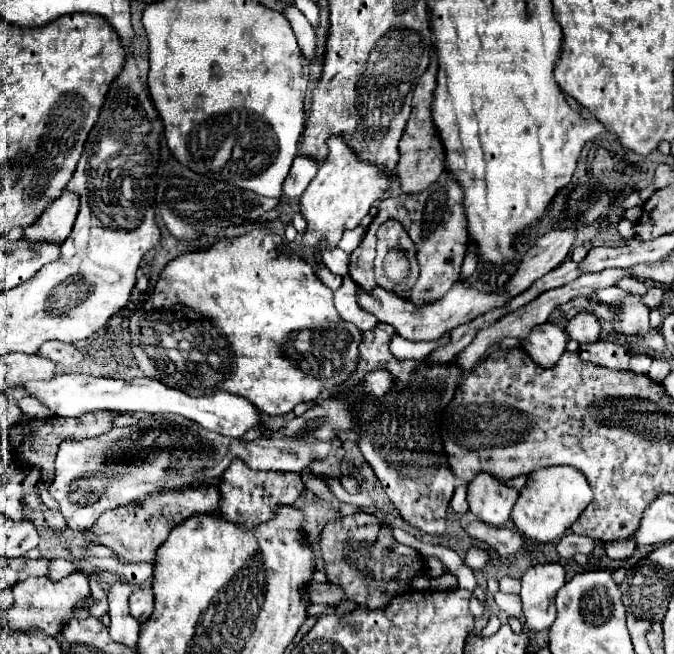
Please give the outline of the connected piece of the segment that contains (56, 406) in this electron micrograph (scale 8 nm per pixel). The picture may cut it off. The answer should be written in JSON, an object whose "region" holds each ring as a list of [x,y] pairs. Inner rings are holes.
{"region":[[[61,374],[51,382],[29,382],[23,390],[39,400],[45,408],[49,408],[51,416],[83,416],[87,412],[103,412],[103,410],[117,410],[117,412],[151,412],[151,414],[179,414],[183,418],[191,418],[199,422],[199,426],[207,430],[215,430],[223,436],[241,438],[249,428],[259,426],[259,414],[251,402],[239,398],[229,392],[217,392],[211,396],[193,398],[185,392],[169,388],[153,378],[135,378],[135,380],[117,380],[117,378],[95,378],[87,374]]]}

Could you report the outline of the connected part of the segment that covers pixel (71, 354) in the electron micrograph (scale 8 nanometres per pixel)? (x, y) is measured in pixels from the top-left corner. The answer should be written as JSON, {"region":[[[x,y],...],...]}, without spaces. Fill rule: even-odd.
{"region":[[[49,340],[49,342],[45,342],[45,344],[39,348],[39,356],[49,358],[49,360],[53,360],[55,364],[61,364],[61,366],[79,364],[81,358],[83,358],[83,354],[81,354],[73,344],[59,342],[59,340]]]}

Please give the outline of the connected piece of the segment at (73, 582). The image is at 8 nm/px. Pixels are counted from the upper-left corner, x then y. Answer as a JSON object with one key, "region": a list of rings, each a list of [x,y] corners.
{"region":[[[73,572],[67,578],[53,582],[49,578],[25,578],[13,586],[13,606],[7,610],[7,626],[15,632],[27,632],[31,628],[39,628],[47,632],[47,636],[59,636],[63,626],[77,614],[77,606],[89,598],[89,582],[81,572]]]}

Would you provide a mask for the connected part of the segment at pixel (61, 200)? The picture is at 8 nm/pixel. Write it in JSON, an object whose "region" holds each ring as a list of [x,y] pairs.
{"region":[[[63,190],[63,194],[43,212],[43,216],[23,232],[23,242],[33,244],[35,242],[51,242],[61,244],[73,228],[73,222],[79,212],[79,196]]]}

